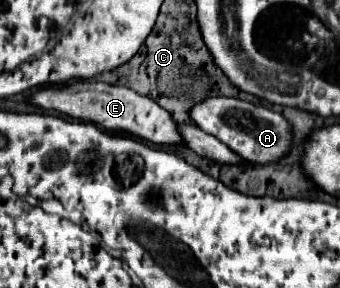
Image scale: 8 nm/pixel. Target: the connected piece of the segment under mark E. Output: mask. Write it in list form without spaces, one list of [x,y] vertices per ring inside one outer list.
[[[77,81],[63,89],[41,89],[31,101],[43,109],[57,109],[75,119],[85,119],[101,125],[107,131],[127,131],[135,137],[141,137],[155,145],[175,145],[183,143],[179,139],[179,131],[175,131],[175,119],[169,111],[159,107],[151,97],[139,95],[127,87],[115,87],[95,81]]]

